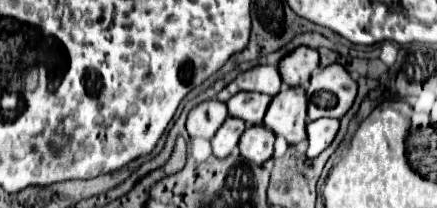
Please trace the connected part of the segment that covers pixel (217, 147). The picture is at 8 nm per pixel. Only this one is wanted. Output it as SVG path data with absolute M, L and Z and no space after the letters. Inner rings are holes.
M226 119L224 127L220 127L220 131L214 135L212 139L212 153L218 157L218 159L224 159L232 153L232 149L238 145L242 133L244 133L246 125L244 121L240 119Z

